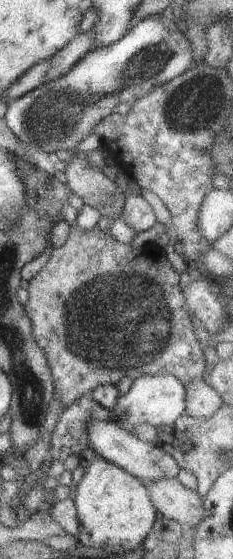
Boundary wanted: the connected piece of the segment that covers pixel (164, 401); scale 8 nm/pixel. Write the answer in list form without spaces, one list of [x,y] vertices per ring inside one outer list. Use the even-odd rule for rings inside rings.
[[[146,374],[134,379],[134,384],[124,394],[118,395],[113,418],[121,425],[131,428],[148,423],[155,427],[174,425],[179,416],[185,414],[185,385],[174,374]]]

